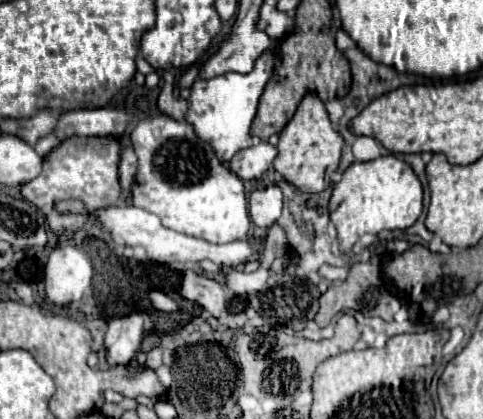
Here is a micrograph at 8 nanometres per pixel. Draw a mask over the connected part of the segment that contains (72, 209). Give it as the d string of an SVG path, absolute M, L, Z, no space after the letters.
M68 199L68 201L58 203L56 209L62 213L80 213L80 211L84 211L84 205L78 199Z

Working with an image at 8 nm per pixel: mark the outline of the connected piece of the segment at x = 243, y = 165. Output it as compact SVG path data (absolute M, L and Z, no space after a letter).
M260 141L258 145L236 153L230 159L230 171L242 181L260 179L270 169L274 157L276 157L276 147L272 147L268 141Z

